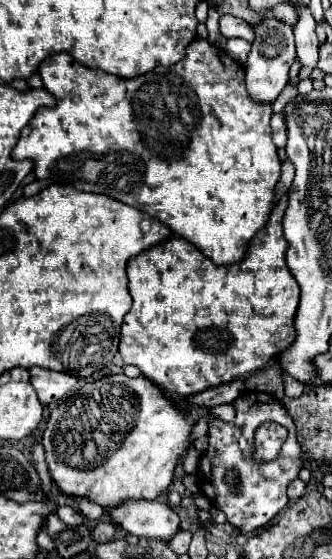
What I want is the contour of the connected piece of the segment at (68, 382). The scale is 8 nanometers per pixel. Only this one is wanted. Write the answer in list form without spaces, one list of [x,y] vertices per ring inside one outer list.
[[[33,366],[29,368],[29,372],[31,372],[31,384],[35,386],[39,400],[45,402],[47,406],[61,400],[77,384],[75,376],[65,372],[53,372],[41,366]]]

